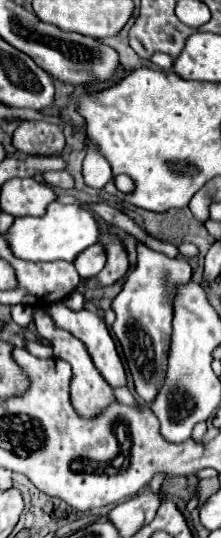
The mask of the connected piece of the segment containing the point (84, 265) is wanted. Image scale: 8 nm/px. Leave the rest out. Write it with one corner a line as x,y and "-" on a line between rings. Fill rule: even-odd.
96,243
96,245
88,247
84,253
80,253
80,255
76,257
74,267
76,267
76,271
78,271
78,275
80,275
82,279
88,279
88,277
98,275
98,273
102,271
104,263
106,263
104,249
102,249
102,245

